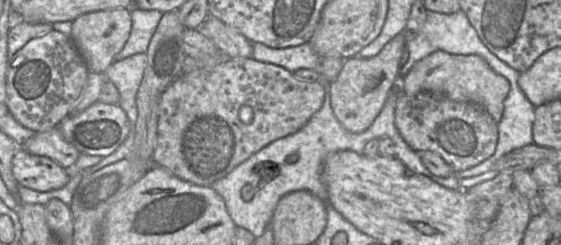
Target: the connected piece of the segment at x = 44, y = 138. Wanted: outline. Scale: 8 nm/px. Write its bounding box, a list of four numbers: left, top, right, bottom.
[21,126,80,169]

